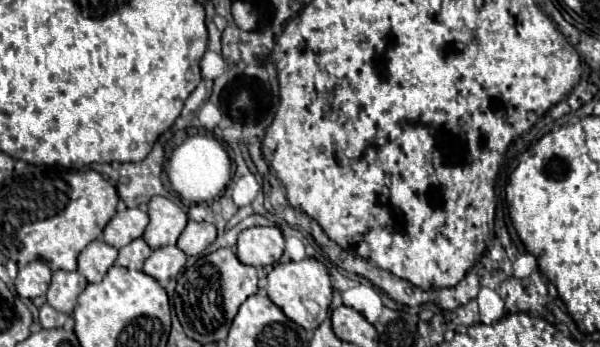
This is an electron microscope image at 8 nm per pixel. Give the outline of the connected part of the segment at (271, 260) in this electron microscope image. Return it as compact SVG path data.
M253 226L239 234L237 258L243 264L263 268L279 262L285 250L283 234L277 226Z

